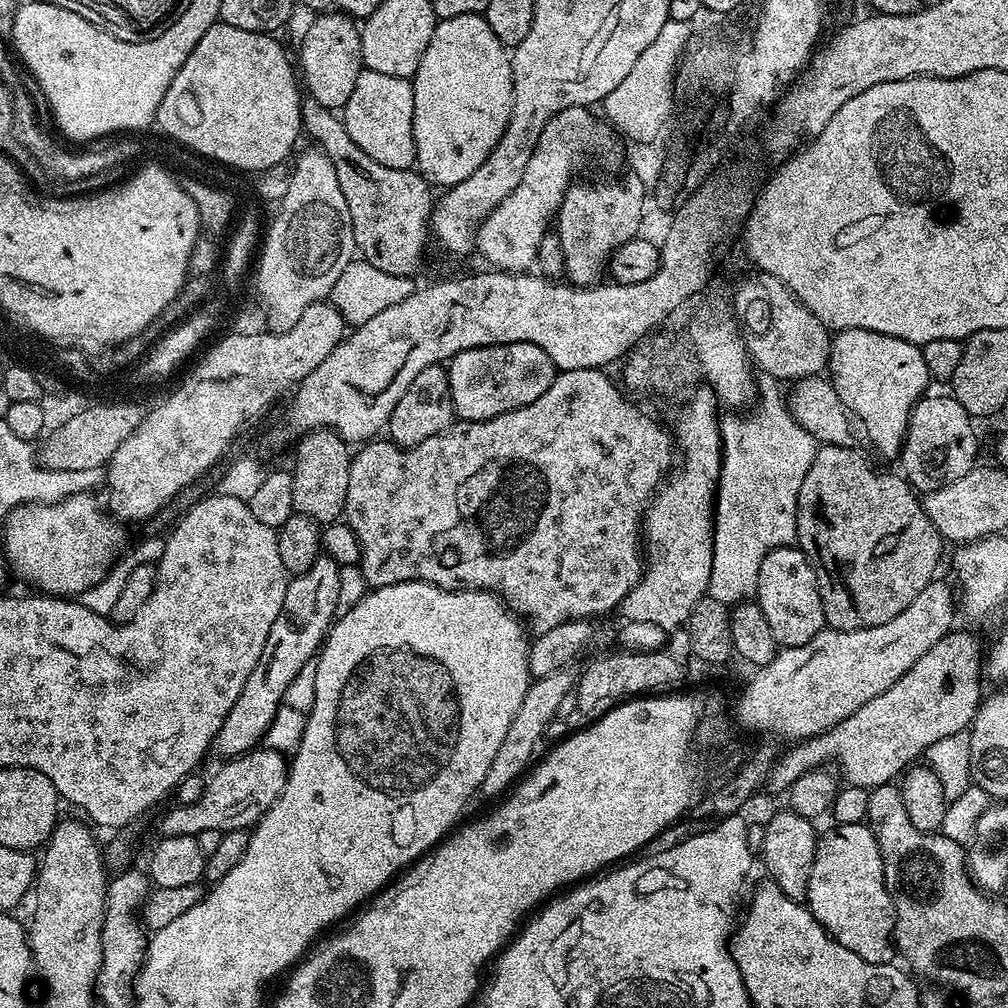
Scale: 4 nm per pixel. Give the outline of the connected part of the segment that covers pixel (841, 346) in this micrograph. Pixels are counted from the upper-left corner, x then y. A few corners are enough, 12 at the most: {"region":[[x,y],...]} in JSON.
{"region":[[832,336],[827,371],[877,454],[899,457],[929,391],[923,347]]}

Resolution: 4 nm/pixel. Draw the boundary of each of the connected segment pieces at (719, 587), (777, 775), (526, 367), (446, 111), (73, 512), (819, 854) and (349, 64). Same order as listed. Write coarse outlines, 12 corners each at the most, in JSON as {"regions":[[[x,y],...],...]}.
{"regions":[[[761,373],[720,423],[708,595],[755,595],[791,547],[818,441]],[[949,632],[890,690],[793,743],[770,788],[834,760],[893,783],[980,709],[986,652]],[[533,344],[446,364],[452,410],[489,420],[533,404],[558,374]],[[483,15],[440,20],[411,77],[415,167],[470,178],[512,113]],[[82,492],[19,504],[2,552],[61,598],[103,579],[121,525]],[[876,834],[817,839],[806,907],[858,958],[893,963]],[[322,12],[300,40],[307,95],[340,110],[365,71],[361,25]]]}

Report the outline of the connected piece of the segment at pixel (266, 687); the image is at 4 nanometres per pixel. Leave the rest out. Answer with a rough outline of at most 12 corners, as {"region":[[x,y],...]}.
{"region":[[340,565],[289,579],[258,666],[216,735],[220,758],[265,739],[286,686],[337,619]]}

